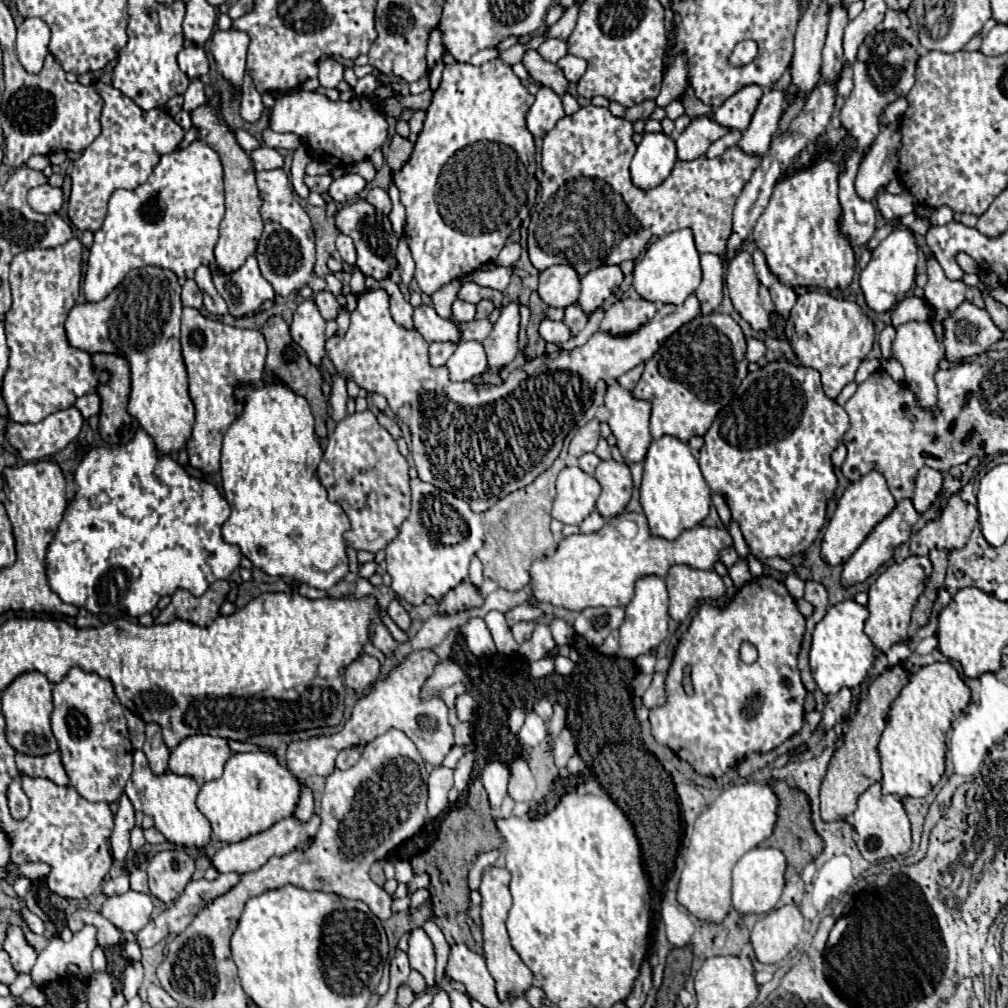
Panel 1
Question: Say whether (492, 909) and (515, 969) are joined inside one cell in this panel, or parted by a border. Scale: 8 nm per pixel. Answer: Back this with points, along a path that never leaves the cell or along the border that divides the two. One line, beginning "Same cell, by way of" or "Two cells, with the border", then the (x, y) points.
Same cell, by way of (500, 941)

